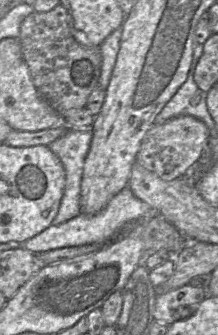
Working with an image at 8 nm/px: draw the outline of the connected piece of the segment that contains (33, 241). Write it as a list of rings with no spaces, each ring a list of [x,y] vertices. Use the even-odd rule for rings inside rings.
[[[126,186],[118,192],[97,214],[87,215],[80,213],[78,216],[59,225],[51,224],[48,228],[23,242],[23,248],[33,253],[40,253],[64,247],[83,246],[93,243],[109,243],[114,236],[131,222],[136,222],[143,216],[149,216],[153,212],[146,202],[138,199],[131,189]]]

